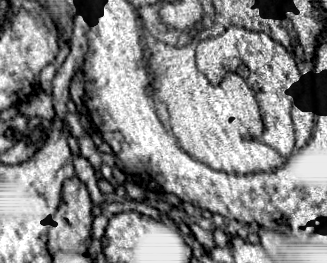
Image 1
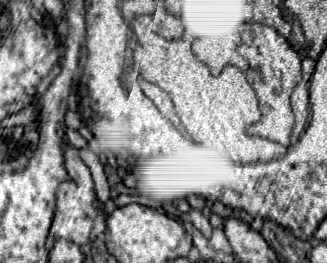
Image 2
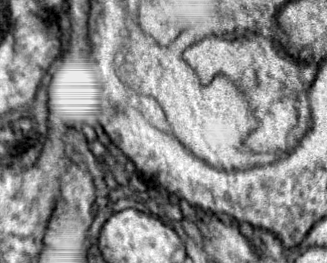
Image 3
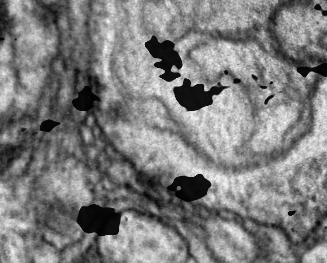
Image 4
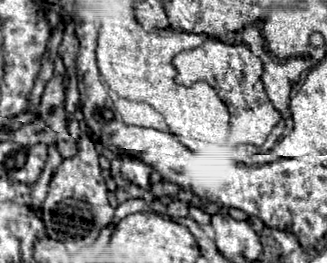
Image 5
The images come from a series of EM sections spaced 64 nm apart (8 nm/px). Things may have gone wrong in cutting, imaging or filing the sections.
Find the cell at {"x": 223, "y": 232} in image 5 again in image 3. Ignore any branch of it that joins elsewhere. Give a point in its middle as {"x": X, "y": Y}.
{"x": 232, "y": 251}

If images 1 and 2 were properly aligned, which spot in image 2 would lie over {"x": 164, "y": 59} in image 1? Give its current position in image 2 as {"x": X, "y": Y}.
{"x": 166, "y": 52}

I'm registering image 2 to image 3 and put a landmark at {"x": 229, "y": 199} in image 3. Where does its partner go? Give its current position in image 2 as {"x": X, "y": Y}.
{"x": 237, "y": 189}

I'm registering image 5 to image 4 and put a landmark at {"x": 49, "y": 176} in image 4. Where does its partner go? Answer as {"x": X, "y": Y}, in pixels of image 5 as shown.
{"x": 65, "y": 174}

